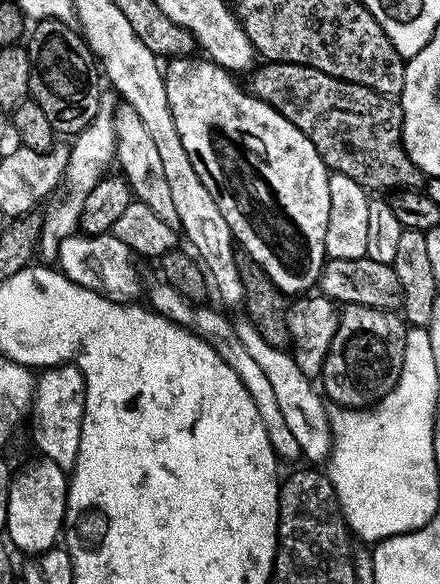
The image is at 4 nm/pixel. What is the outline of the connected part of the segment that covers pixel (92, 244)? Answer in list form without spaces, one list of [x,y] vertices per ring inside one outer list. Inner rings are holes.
[[[75,234],[60,242],[56,264],[74,284],[100,292],[109,300],[134,302],[139,299],[138,291],[141,290],[142,284],[138,281],[138,272],[134,269],[133,262],[135,263],[130,248],[124,246],[124,242],[120,242],[120,238],[112,234],[104,236]]]

